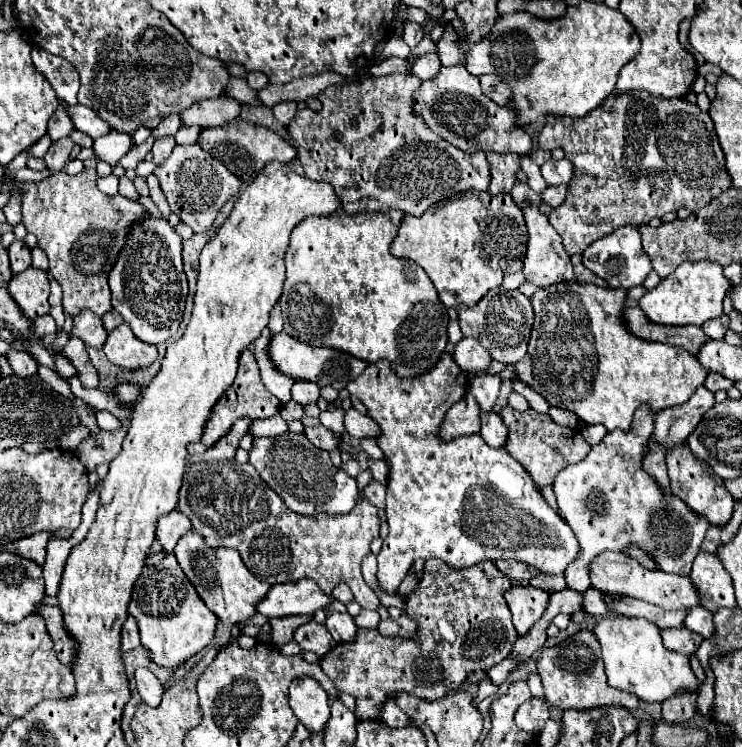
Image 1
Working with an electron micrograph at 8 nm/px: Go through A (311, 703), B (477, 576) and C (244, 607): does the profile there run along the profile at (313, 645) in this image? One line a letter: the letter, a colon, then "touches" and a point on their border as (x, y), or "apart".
A: apart
B: touches (328, 650)
C: apart

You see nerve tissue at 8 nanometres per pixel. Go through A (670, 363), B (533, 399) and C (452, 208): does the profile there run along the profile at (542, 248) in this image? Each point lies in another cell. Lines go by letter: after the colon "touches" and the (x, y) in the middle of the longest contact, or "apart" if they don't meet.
A: touches (558, 283)
B: apart
C: touches (527, 238)

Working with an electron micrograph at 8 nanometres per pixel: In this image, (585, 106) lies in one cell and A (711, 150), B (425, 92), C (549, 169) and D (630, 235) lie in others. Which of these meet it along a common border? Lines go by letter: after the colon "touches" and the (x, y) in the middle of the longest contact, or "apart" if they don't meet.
A: touches (582, 116)
B: touches (469, 72)
C: apart
D: apart

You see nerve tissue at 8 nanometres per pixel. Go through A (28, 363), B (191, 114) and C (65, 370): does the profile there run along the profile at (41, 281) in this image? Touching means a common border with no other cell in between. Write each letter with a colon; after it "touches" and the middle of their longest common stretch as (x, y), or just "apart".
A: apart
B: apart
C: apart

